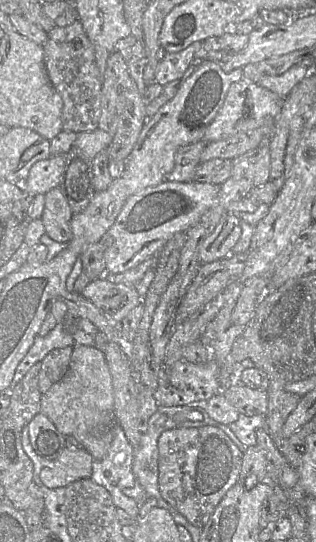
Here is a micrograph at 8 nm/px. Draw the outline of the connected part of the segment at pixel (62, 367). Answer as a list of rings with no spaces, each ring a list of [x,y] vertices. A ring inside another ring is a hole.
[[[71,346],[53,349],[40,362],[38,386],[41,394],[59,382],[67,373],[72,352],[73,347]]]

